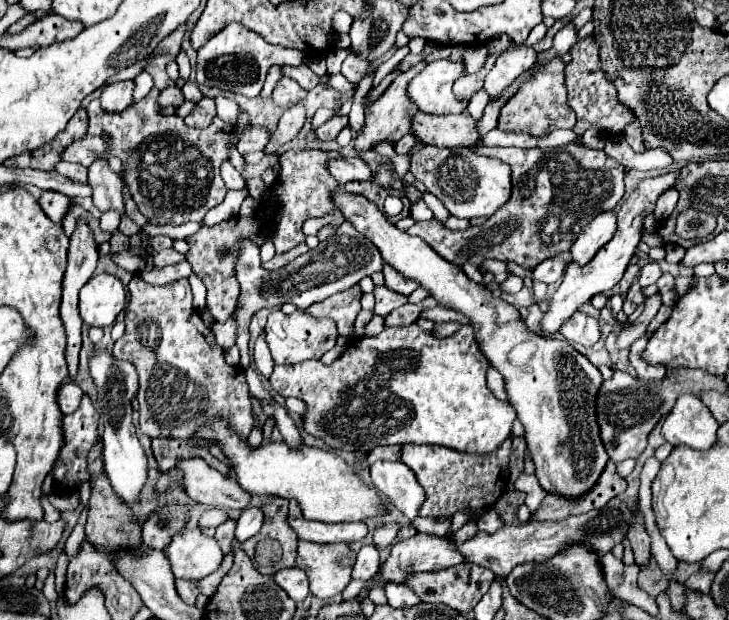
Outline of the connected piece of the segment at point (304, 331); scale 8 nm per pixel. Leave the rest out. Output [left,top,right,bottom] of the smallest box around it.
[265,310,337,364]

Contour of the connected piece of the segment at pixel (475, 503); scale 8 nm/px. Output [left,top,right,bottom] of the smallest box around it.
[399,436,511,518]

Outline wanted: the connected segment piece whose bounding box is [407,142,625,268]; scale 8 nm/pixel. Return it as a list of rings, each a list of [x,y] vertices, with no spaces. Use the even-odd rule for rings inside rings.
[[[569,142],[559,148],[531,148],[531,150],[517,147],[477,146],[475,152],[498,158],[513,168],[513,194],[509,202],[503,204],[491,218],[487,218],[485,224],[469,226],[463,232],[447,230],[435,218],[427,222],[417,222],[407,230],[407,234],[419,236],[421,240],[425,240],[441,258],[445,258],[455,266],[463,266],[465,262],[481,266],[483,260],[495,258],[505,264],[515,262],[523,268],[535,268],[545,258],[551,258],[551,256],[557,256],[559,252],[569,250],[579,230],[583,230],[583,226],[587,226],[587,222],[595,214],[601,214],[603,210],[613,210],[625,194],[625,182],[623,182],[625,168],[617,160],[609,158],[603,150],[593,150],[579,142]]]

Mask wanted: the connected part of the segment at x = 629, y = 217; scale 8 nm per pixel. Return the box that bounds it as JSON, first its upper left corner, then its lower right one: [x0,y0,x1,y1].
[539,170,679,334]

